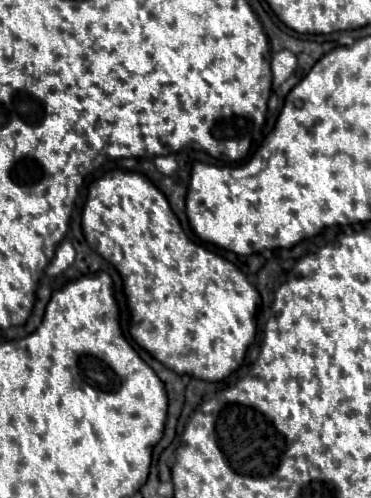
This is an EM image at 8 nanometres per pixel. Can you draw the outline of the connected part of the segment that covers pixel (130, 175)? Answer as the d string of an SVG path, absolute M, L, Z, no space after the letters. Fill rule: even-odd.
M112 170L98 178L82 212L82 232L92 250L106 258L122 276L130 310L130 336L166 368L200 380L218 382L230 376L242 362L256 336L256 310L260 294L248 278L226 258L194 244L180 228L166 196L138 172Z

